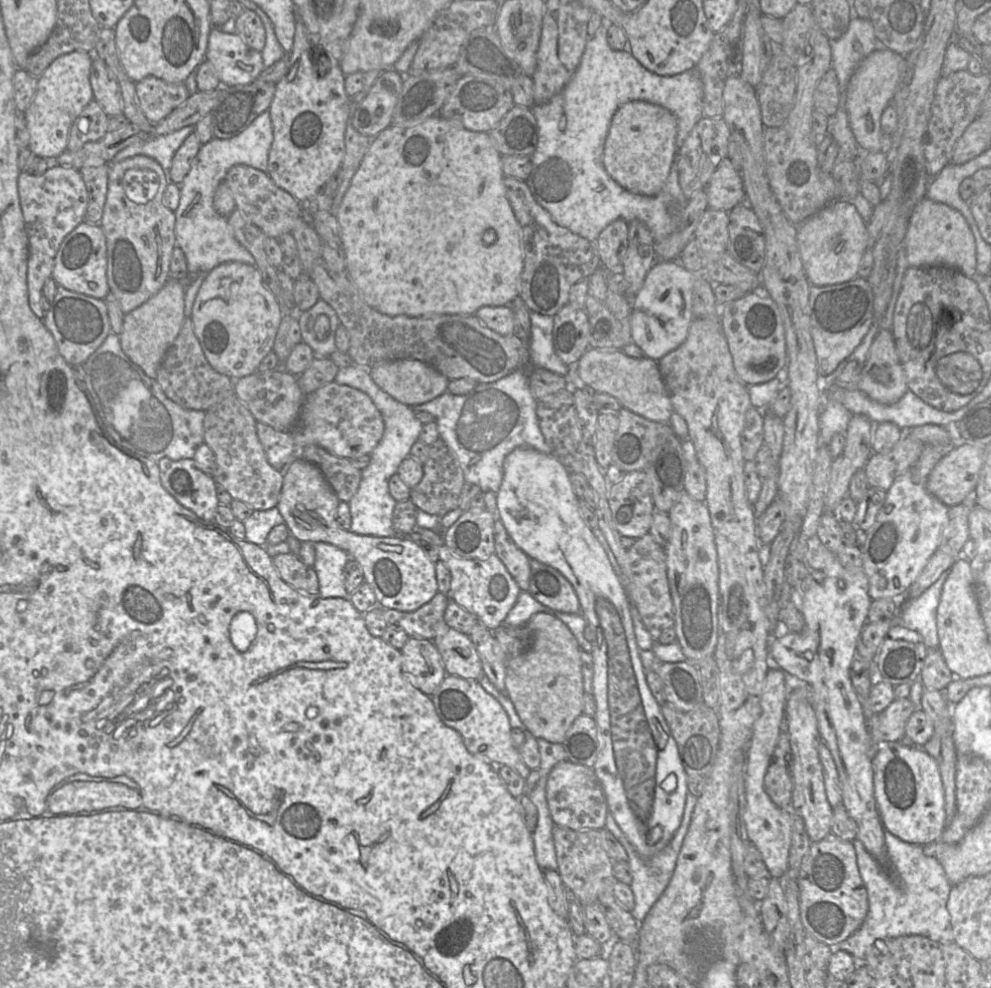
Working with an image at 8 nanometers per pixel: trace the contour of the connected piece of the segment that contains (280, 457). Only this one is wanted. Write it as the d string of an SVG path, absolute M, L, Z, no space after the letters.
M257 422L258 438L270 465L281 470L295 451L294 440L289 431L281 431L263 422Z

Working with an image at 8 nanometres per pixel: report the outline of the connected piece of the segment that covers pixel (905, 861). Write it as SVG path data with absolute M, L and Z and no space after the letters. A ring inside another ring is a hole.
M880 817L892 869L886 873L859 839L851 841L860 875L868 892L868 913L860 928L843 942L840 949L864 962L868 948L877 939L921 935L944 944L954 943L950 913L947 909L952 885L940 862L923 851L923 846L904 842L893 835Z

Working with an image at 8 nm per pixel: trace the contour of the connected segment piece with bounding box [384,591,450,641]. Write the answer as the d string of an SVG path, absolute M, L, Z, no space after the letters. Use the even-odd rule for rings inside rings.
M440 591L426 604L413 612L384 608L389 625L402 628L412 638L434 640L448 627L444 620L450 598Z

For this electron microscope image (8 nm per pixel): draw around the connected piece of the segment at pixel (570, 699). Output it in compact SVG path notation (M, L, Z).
M536 613L526 625L529 632L517 637L520 654L506 662L505 693L529 735L562 744L574 720L583 714L582 649L568 626L554 615Z

